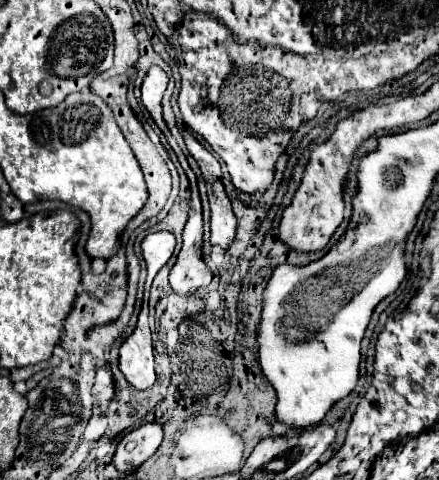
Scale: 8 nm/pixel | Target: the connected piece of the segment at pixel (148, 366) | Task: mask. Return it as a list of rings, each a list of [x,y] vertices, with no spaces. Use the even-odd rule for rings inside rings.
[[[148,314],[138,316],[136,330],[120,346],[120,370],[138,390],[146,390],[156,382]]]

